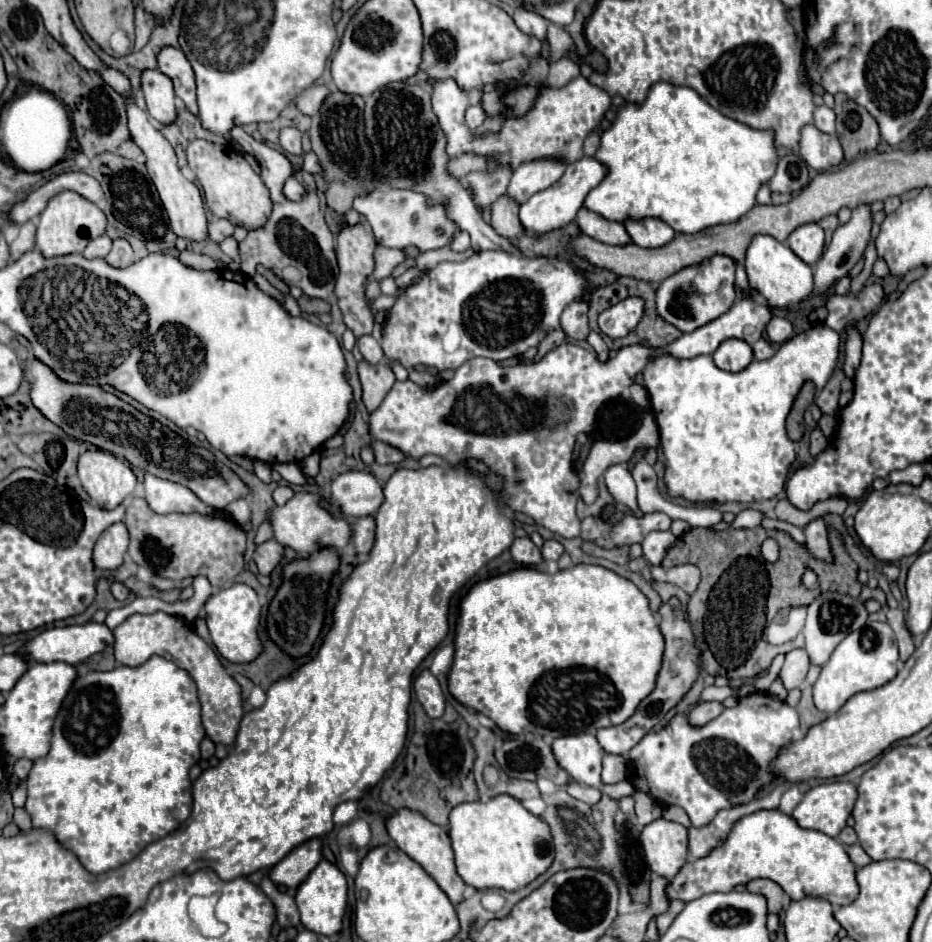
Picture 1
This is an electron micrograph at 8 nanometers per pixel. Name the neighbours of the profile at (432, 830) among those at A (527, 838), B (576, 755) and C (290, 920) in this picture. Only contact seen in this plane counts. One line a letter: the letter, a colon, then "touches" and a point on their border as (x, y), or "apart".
A: touches (454, 857)
B: apart
C: apart

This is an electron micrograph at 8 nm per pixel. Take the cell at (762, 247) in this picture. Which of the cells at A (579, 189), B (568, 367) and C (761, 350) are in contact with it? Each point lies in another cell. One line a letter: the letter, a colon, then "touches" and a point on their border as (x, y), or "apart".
A: apart
B: touches (769, 305)
C: apart

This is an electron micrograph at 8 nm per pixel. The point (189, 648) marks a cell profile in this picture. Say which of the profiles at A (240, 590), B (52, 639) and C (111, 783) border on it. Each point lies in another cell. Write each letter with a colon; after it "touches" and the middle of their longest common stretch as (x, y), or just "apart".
A: touches (215, 650)
B: touches (113, 637)
C: touches (187, 673)

